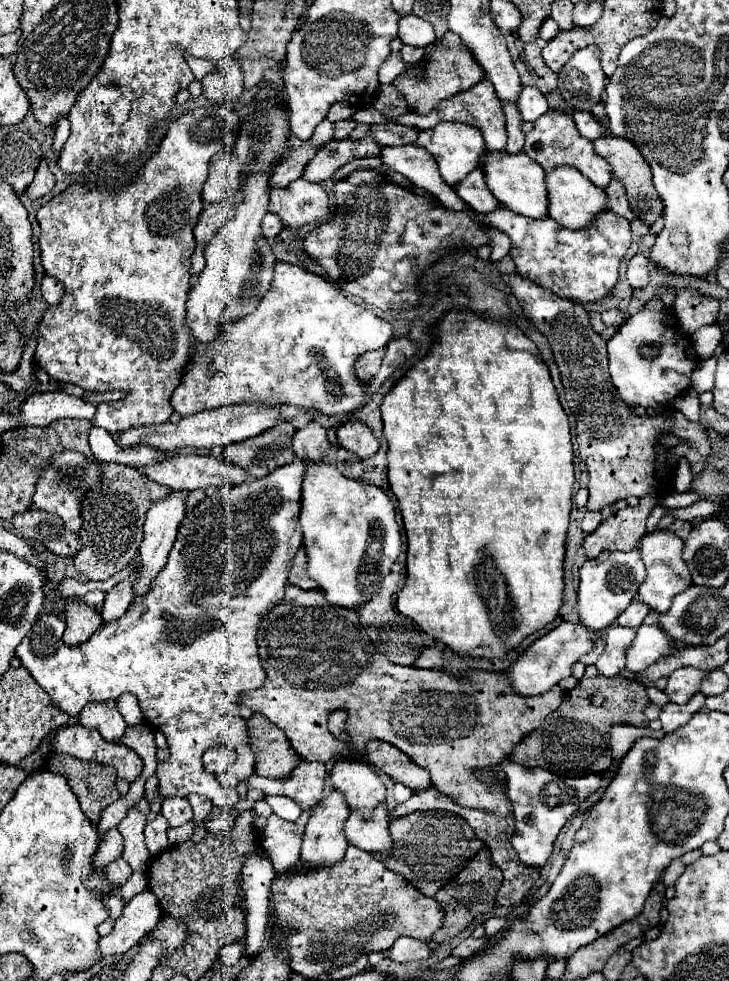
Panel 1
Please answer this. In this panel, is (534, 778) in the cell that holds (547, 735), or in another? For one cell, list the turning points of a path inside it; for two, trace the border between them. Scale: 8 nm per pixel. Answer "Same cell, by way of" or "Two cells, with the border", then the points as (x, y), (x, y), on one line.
Two cells, with the border (510, 758), (520, 766), (526, 768), (545, 768), (558, 776), (579, 778), (586, 774), (603, 775)

